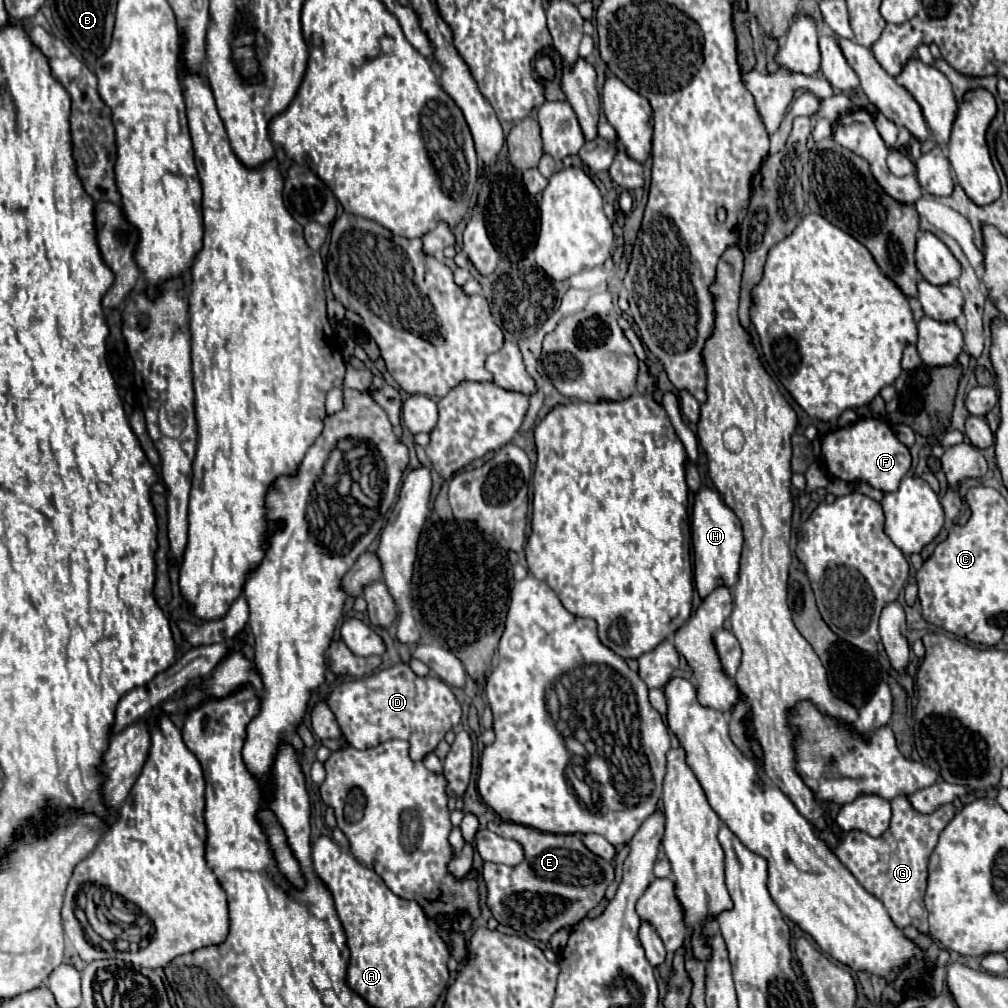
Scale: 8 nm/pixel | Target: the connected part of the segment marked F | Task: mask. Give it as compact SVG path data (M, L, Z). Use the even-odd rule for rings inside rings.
M858 420L846 428L838 428L822 440L822 458L828 474L844 480L844 482L868 482L872 488L880 492L894 492L900 486L900 480L910 468L910 452L908 448L894 436L892 428L882 420Z

